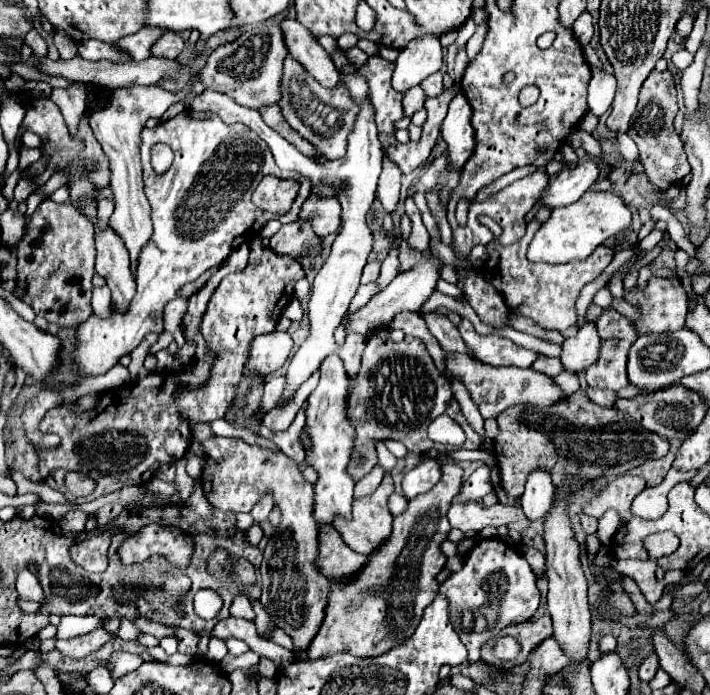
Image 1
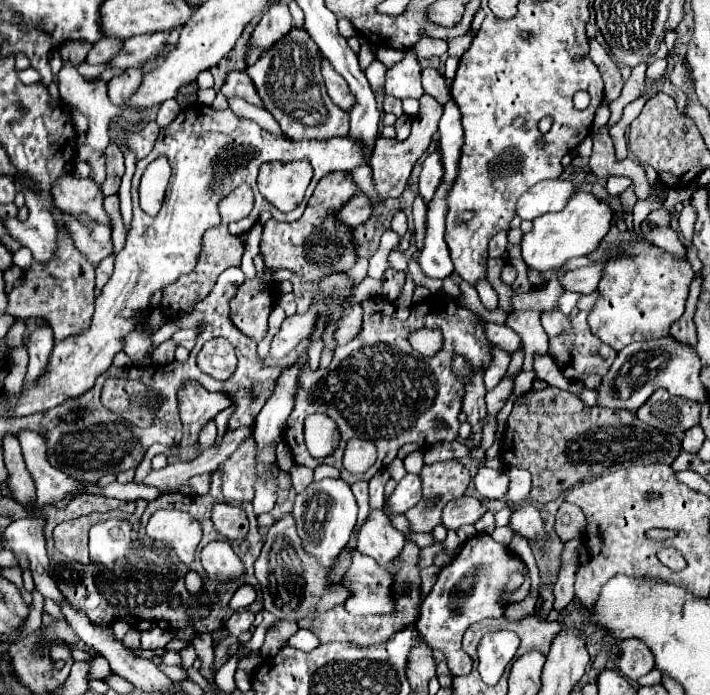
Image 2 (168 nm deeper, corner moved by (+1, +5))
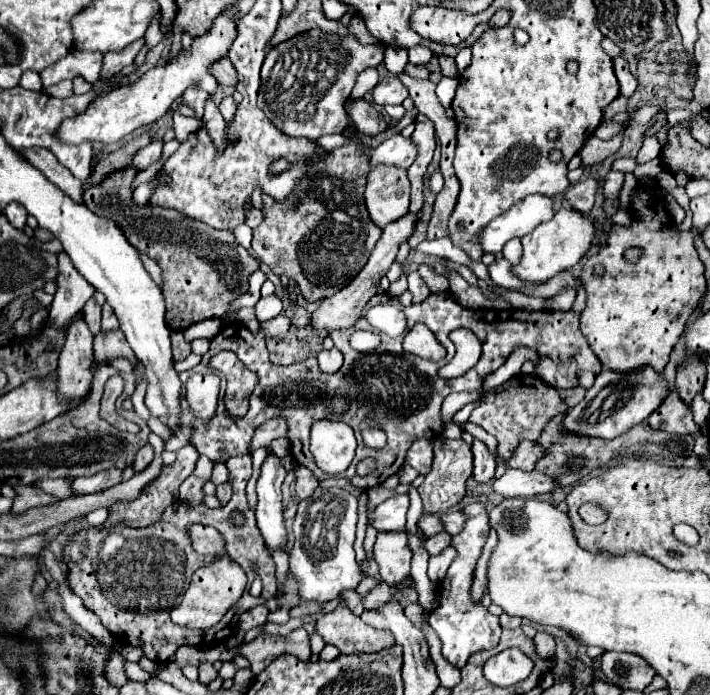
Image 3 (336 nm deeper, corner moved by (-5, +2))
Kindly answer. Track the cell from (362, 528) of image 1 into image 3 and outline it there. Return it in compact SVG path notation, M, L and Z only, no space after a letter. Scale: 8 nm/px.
M378 534L374 544L374 560L380 566L380 576L394 586L410 576L410 548L406 534Z

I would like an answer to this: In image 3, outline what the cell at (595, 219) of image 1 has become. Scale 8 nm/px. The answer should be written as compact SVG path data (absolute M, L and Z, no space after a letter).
M558 210L552 220L540 224L530 234L522 236L522 258L516 266L512 266L512 274L522 282L538 282L544 284L558 272L576 266L594 240L594 222L576 212L576 210Z

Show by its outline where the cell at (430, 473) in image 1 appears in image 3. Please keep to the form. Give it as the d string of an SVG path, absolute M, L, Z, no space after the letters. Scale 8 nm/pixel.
M394 496L376 506L370 522L378 532L404 532L406 512L408 512L408 496Z

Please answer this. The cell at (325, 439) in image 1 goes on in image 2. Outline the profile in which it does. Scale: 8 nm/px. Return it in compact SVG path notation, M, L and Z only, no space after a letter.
M324 479L324 481L314 481L310 483L302 493L296 495L294 501L294 519L298 523L298 535L304 541L306 551L318 557L322 567L330 569L332 559L338 557L342 547L348 543L352 529L356 525L356 513L358 505L356 499L350 491L350 485L344 479Z

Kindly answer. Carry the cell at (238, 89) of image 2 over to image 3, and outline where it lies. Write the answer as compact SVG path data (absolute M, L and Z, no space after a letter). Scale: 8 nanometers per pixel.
M220 58L210 70L220 86L236 86L236 70L228 58Z

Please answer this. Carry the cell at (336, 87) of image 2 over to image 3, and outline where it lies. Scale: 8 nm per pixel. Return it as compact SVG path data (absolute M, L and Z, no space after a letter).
M354 100L354 102L346 102L348 106L348 114L354 122L354 126L358 128L358 132L362 136L374 138L380 132L388 130L388 122L382 118L382 114L366 100Z

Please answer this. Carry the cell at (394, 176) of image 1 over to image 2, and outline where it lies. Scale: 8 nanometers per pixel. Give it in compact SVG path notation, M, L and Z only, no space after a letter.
M402 209L394 213L394 217L392 217L392 221L390 221L390 227L392 227L400 237L406 233L406 215L404 215Z

